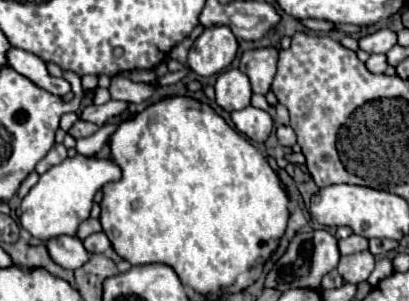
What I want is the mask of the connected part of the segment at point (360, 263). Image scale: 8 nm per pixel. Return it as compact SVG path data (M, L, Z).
M363 250L363 252L351 254L351 256L341 256L337 270L339 270L339 274L343 276L345 282L359 284L359 282L367 280L373 266L375 266L373 254L369 250Z

